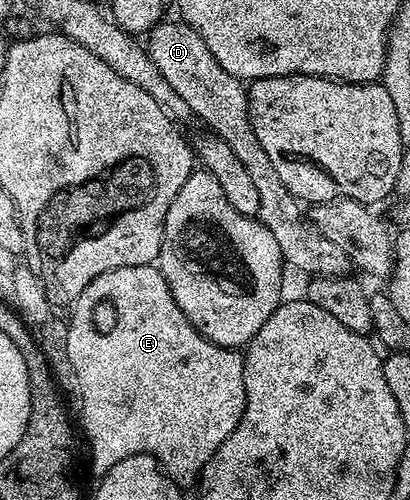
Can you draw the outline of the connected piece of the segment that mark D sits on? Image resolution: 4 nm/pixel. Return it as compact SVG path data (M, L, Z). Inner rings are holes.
M176 18L170 20L157 24L151 32L147 33L147 52L154 65L161 70L163 77L170 82L171 86L174 86L175 93L193 110L195 119L200 124L202 122L210 127L207 129L210 129L215 135L221 136L226 142L226 146L230 146L230 150L234 150L234 154L238 154L238 162L242 162L242 166L250 173L250 179L258 190L258 202L260 203L258 219L266 226L266 230L270 230L270 234L274 234L274 238L278 242L278 250L282 250L285 265L289 269L297 268L300 272L309 272L307 275L312 278L349 275L353 271L354 265L352 259L346 254L346 250L334 246L334 242L330 242L330 238L326 238L322 234L322 230L318 230L318 226L314 226L312 219L306 215L305 209L304 212L300 209L303 208L301 201L297 200L294 194L290 194L290 190L286 190L282 178L278 178L278 170L274 170L274 165L270 163L266 150L262 150L262 142L258 142L258 134L254 134L252 123L248 117L248 94L245 85L238 78L226 74L226 70L222 70L222 66L218 66L218 58L214 58L214 54L210 54L210 50L206 50L206 42L202 42L202 38L198 38L198 34L190 25Z

